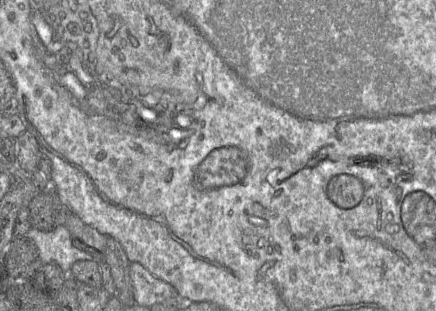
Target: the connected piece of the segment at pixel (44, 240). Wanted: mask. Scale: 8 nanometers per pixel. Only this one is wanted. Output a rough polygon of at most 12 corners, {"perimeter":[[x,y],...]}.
{"perimeter":[[65,225],[49,232],[31,227],[26,237],[42,264],[68,274],[76,261],[94,260],[72,244]]}

